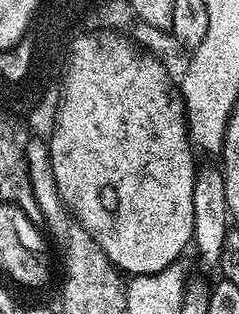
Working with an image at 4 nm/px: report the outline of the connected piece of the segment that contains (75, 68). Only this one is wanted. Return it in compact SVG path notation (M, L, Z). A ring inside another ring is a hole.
M103 36L102 42L96 40L85 41L72 46L72 61L70 62L70 75L64 80L64 101L62 102L62 114L61 116L54 117L54 128L49 136L49 148L53 153L53 172L56 175L56 188L58 194L62 198L63 204L66 209L74 215L81 226L92 236L92 240L96 240L96 244L102 251L108 256L108 260L113 266L117 266L119 271L126 276L145 276L147 274L155 274L160 272L164 268L175 265L179 261L178 257L186 250L186 245L189 247L193 239L193 204L192 204L192 192L193 182L196 171L196 161L194 162L195 151L192 149L192 143L190 141L189 133L186 129L186 106L182 103L183 93L181 89L174 82L171 81L170 74L162 74L160 68L156 64L150 62L150 58L145 56L136 56L136 51L129 50L125 46L125 42L114 42L109 39L108 36Z

